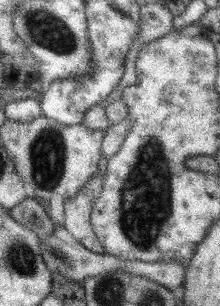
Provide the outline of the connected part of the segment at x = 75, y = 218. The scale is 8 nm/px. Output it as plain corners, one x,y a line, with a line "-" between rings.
98,170
98,173
94,173
80,187
74,197
63,202
65,217
63,228
73,236
78,244
98,254
102,254
104,251
100,242
95,238
89,217
92,203
98,198
102,190
103,175

